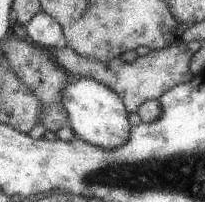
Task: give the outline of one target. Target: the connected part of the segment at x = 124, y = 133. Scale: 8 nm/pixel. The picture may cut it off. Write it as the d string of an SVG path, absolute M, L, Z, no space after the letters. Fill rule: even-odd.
M74 76L63 88L62 103L65 107L65 118L76 137L102 149L112 150L121 146L128 138L131 125L128 112L124 111L124 101L105 84L90 78Z

